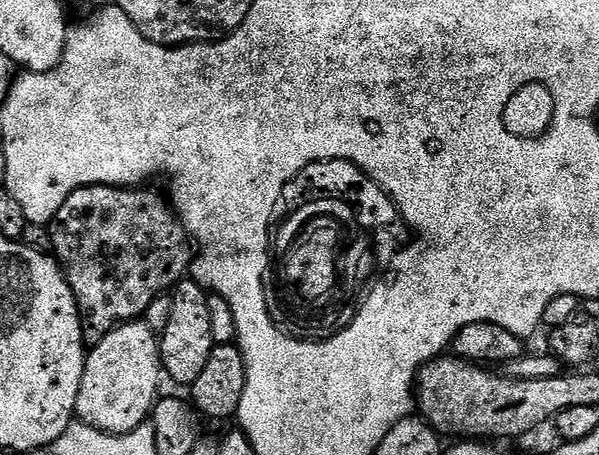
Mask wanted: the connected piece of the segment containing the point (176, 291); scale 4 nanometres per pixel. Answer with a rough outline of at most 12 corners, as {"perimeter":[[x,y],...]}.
{"perimeter":[[185,277],[159,332],[160,365],[184,389],[214,346],[209,292]]}

